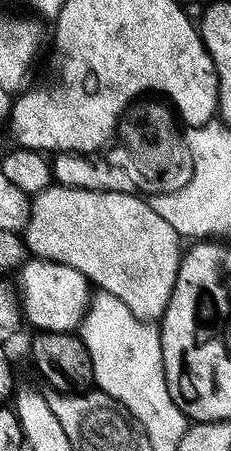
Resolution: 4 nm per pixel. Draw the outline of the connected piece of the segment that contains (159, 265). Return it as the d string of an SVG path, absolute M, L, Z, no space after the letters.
M57 182L51 183L49 188L31 199L24 243L31 257L54 260L57 264L67 264L80 270L91 285L120 298L124 306L132 308L142 299L142 304L146 307L145 319L151 322L161 321L166 312L184 255L183 245L178 245L178 232L172 230L172 226L168 226L168 222L164 222L160 214L156 214L149 199L133 192L112 193L70 188Z

